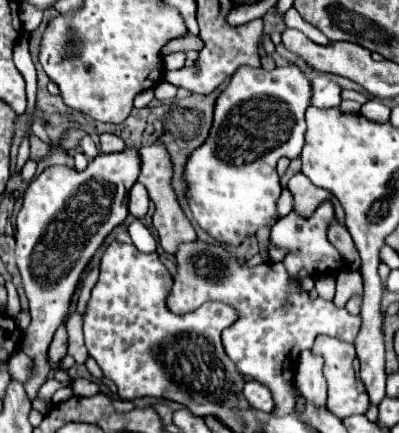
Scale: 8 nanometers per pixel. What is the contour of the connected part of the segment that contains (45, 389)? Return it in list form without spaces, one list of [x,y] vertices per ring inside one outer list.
[[[54,378],[47,379],[46,384],[40,387],[37,397],[43,400],[51,400],[54,393],[65,386],[70,386],[70,382],[56,382]]]

